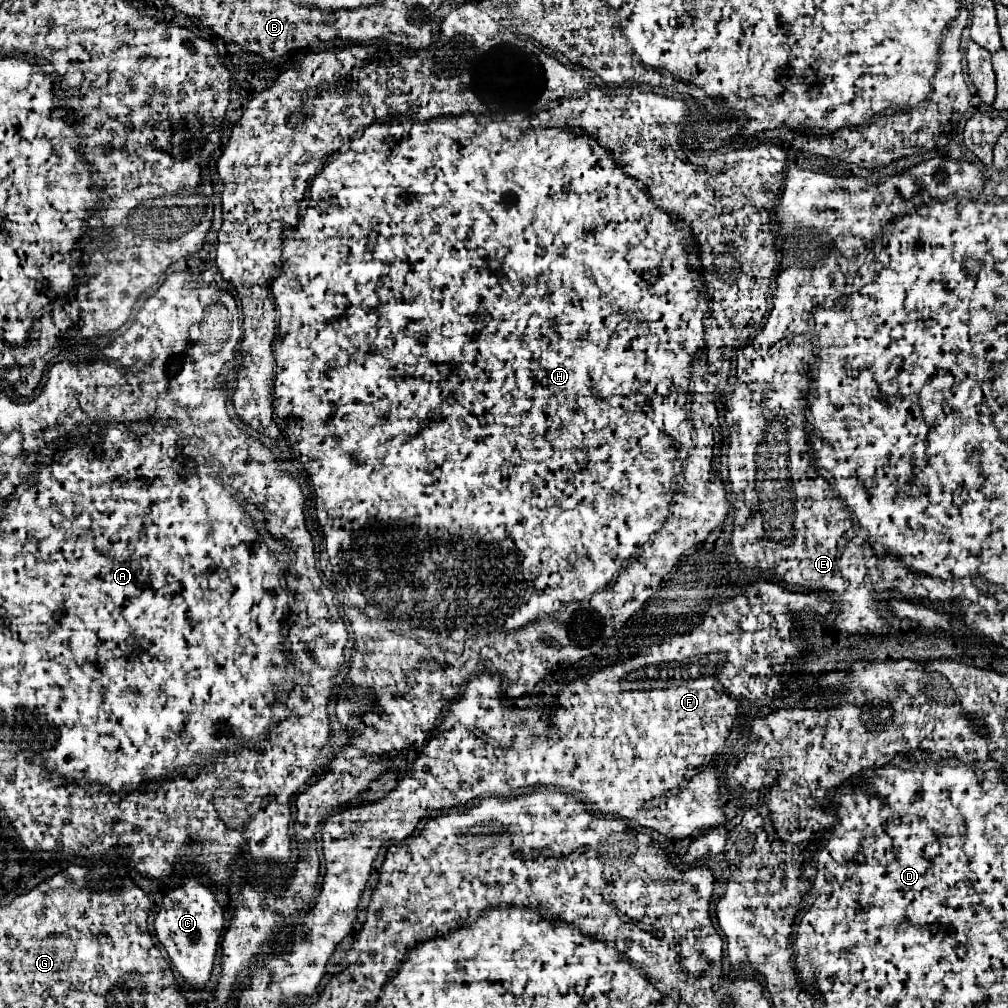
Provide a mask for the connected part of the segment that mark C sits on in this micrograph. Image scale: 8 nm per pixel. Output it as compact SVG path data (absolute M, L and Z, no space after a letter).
M193 876L185 878L183 886L175 888L163 898L163 906L155 918L155 934L175 972L179 972L179 976L185 978L193 990L201 990L209 982L223 928L223 908L215 900L215 894Z

